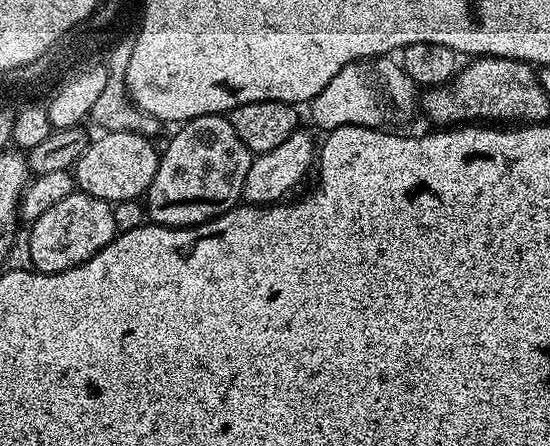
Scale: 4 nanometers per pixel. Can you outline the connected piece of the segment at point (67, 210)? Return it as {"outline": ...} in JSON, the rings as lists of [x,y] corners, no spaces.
{"outline":[[[77,190],[62,198],[58,206],[46,210],[42,218],[31,221],[29,240],[32,268],[37,272],[65,272],[94,258],[94,254],[101,252],[117,235],[112,205]]]}

